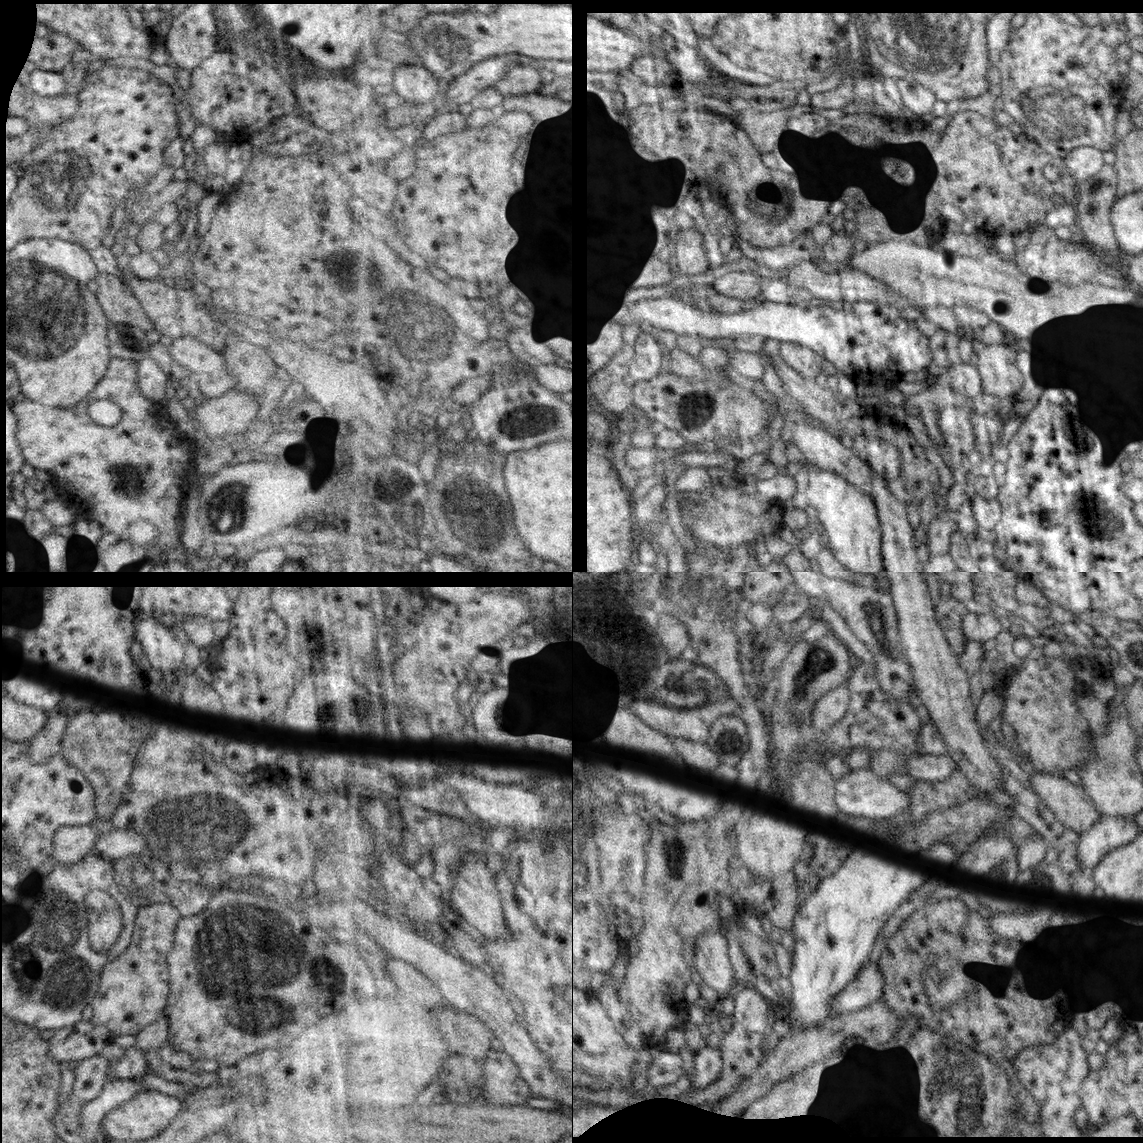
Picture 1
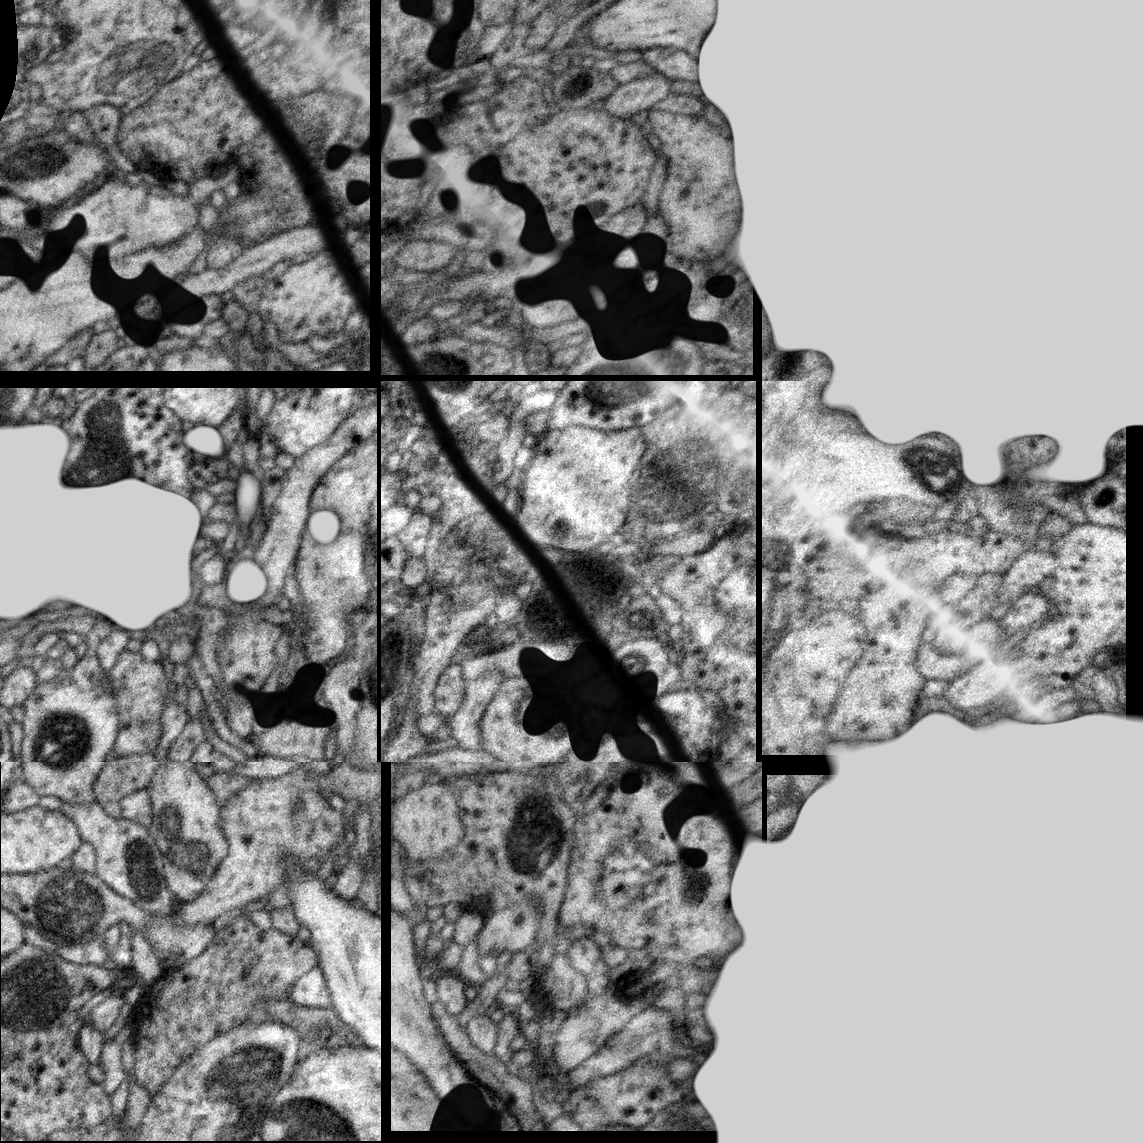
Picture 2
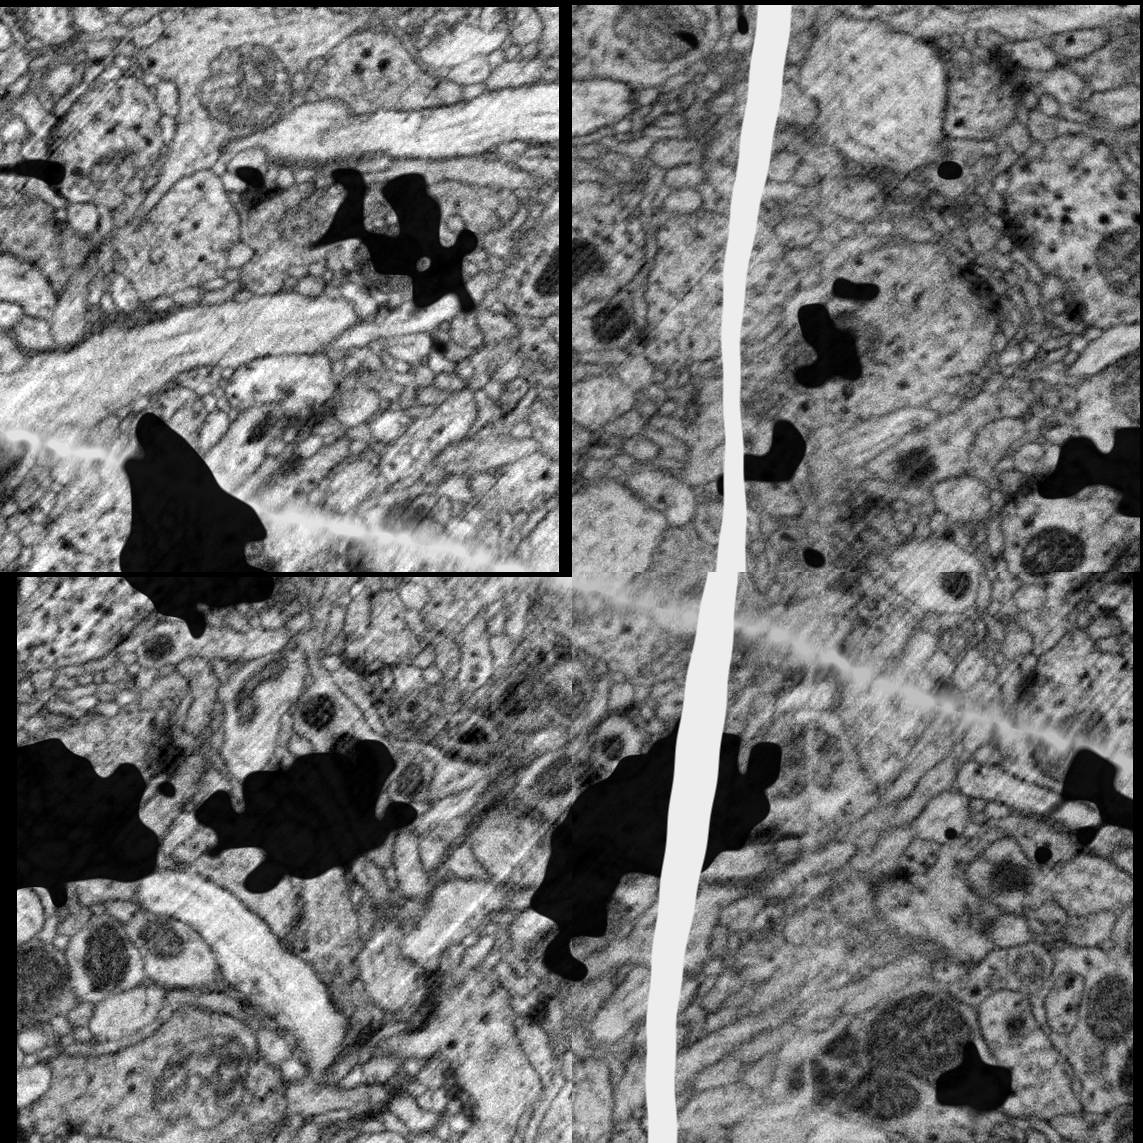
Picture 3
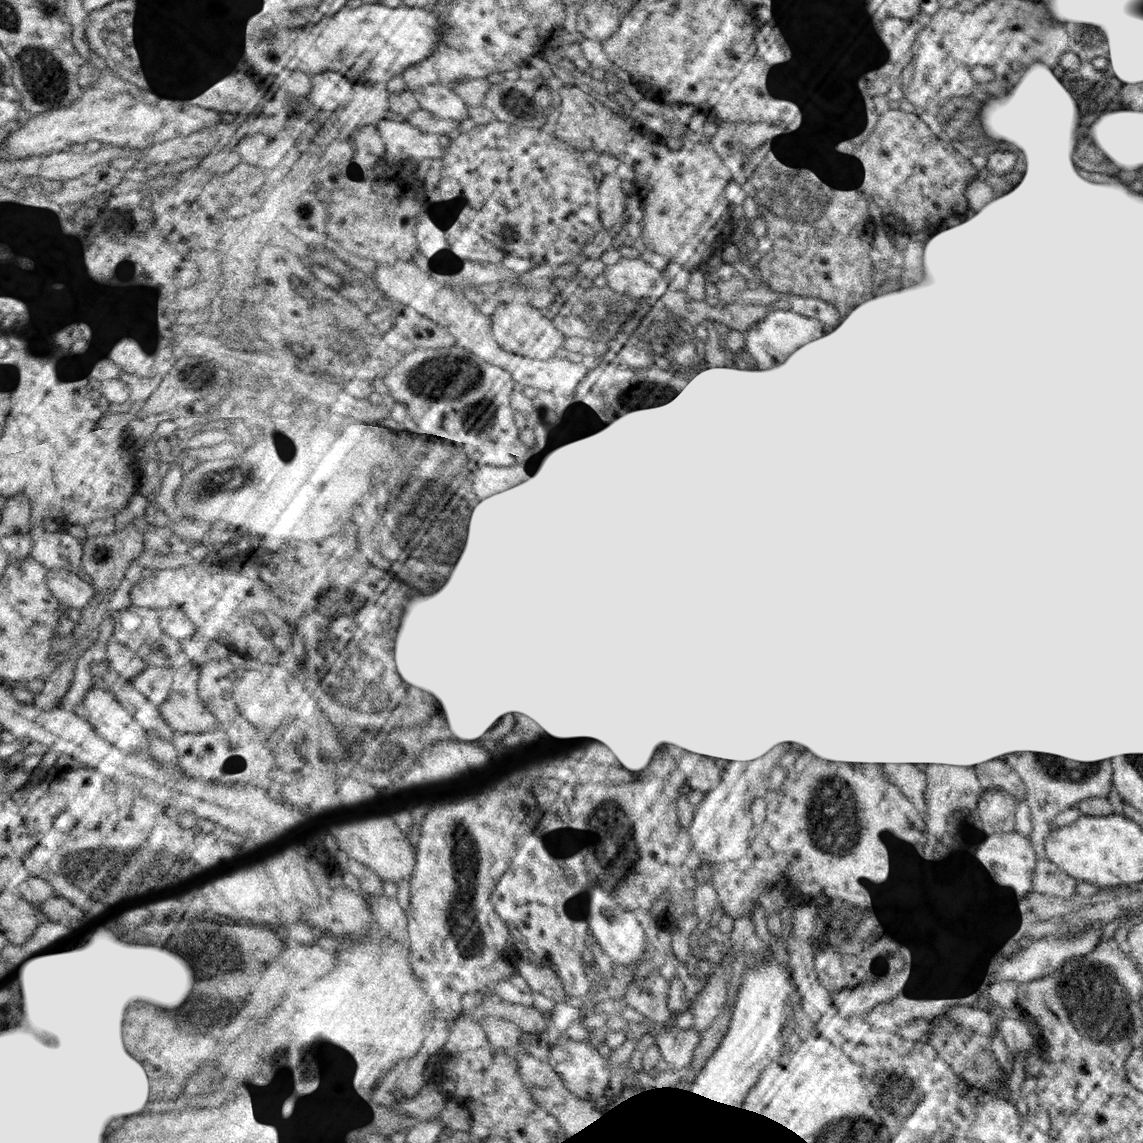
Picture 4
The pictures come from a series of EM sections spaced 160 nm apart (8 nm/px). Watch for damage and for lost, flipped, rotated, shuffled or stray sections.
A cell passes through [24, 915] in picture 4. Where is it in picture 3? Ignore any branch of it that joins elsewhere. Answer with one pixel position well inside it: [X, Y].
[1093, 930]

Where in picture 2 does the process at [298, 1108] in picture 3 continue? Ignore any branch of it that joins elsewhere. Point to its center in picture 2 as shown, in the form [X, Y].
[308, 991]

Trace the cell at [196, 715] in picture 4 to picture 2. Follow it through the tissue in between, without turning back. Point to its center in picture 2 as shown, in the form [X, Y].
[928, 662]

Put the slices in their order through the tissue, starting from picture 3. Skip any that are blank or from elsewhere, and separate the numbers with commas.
3, 1, 2, 4

